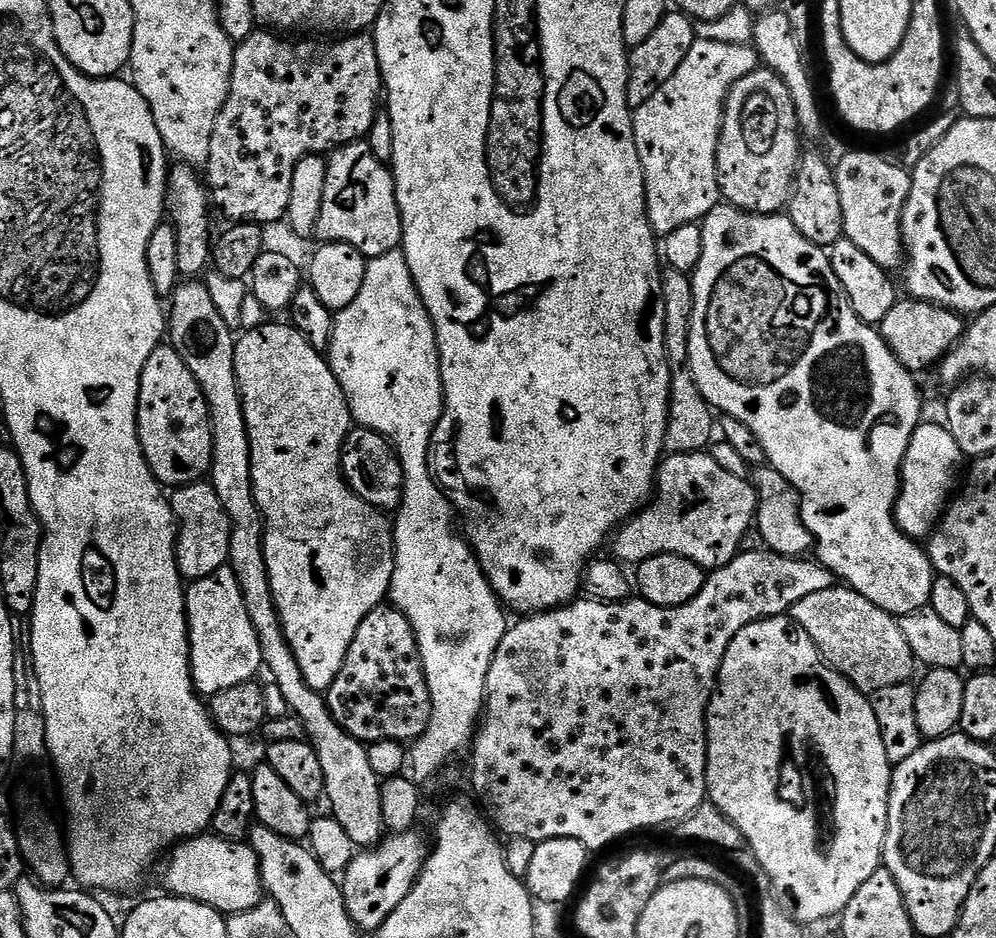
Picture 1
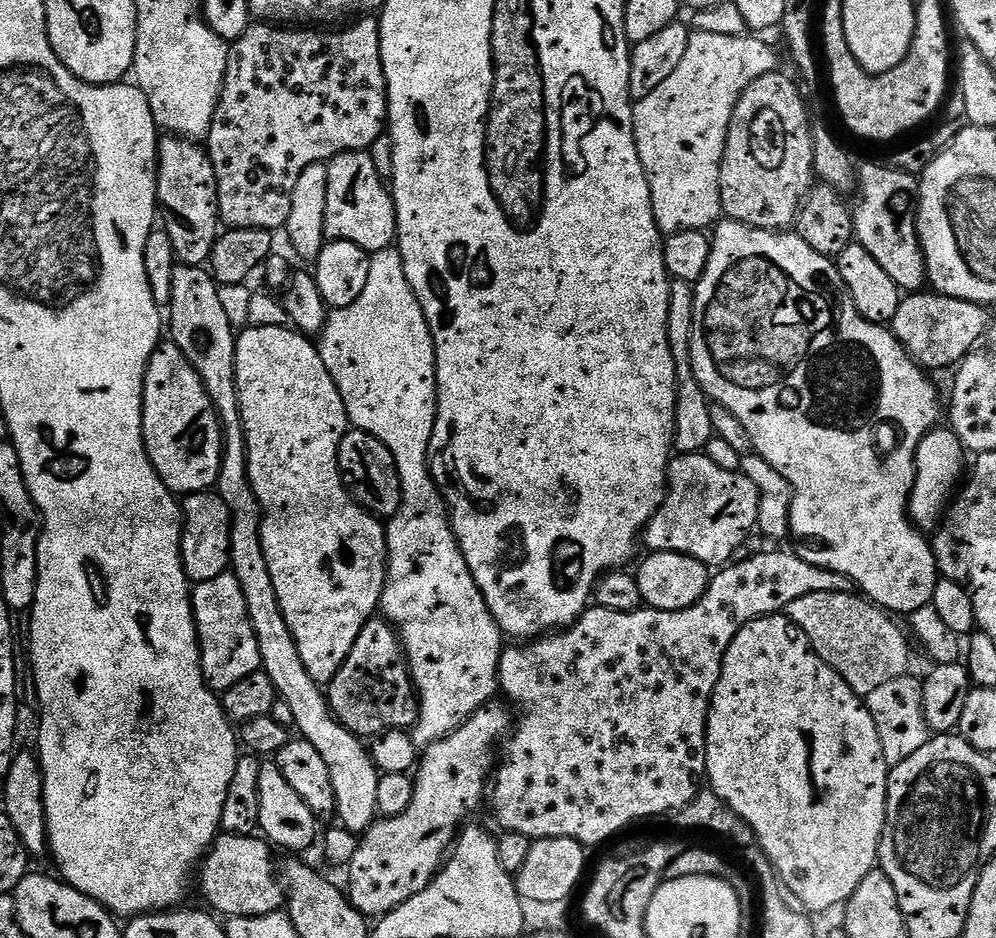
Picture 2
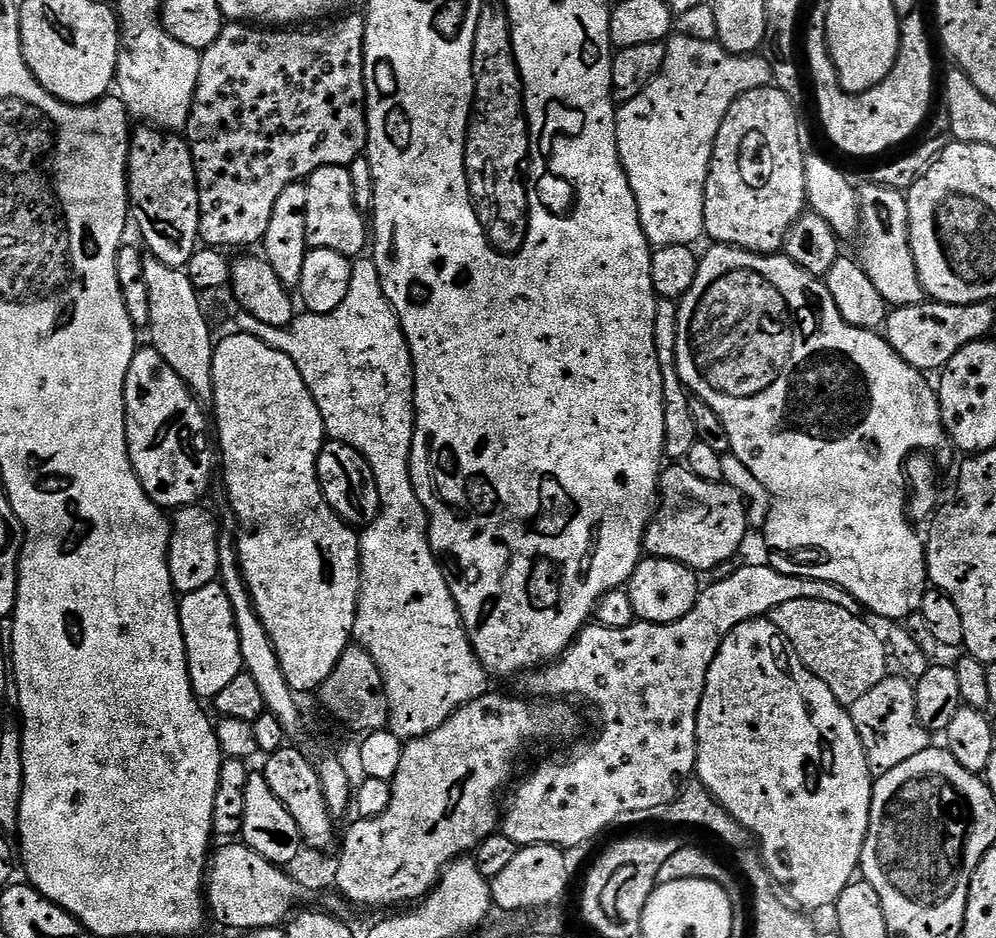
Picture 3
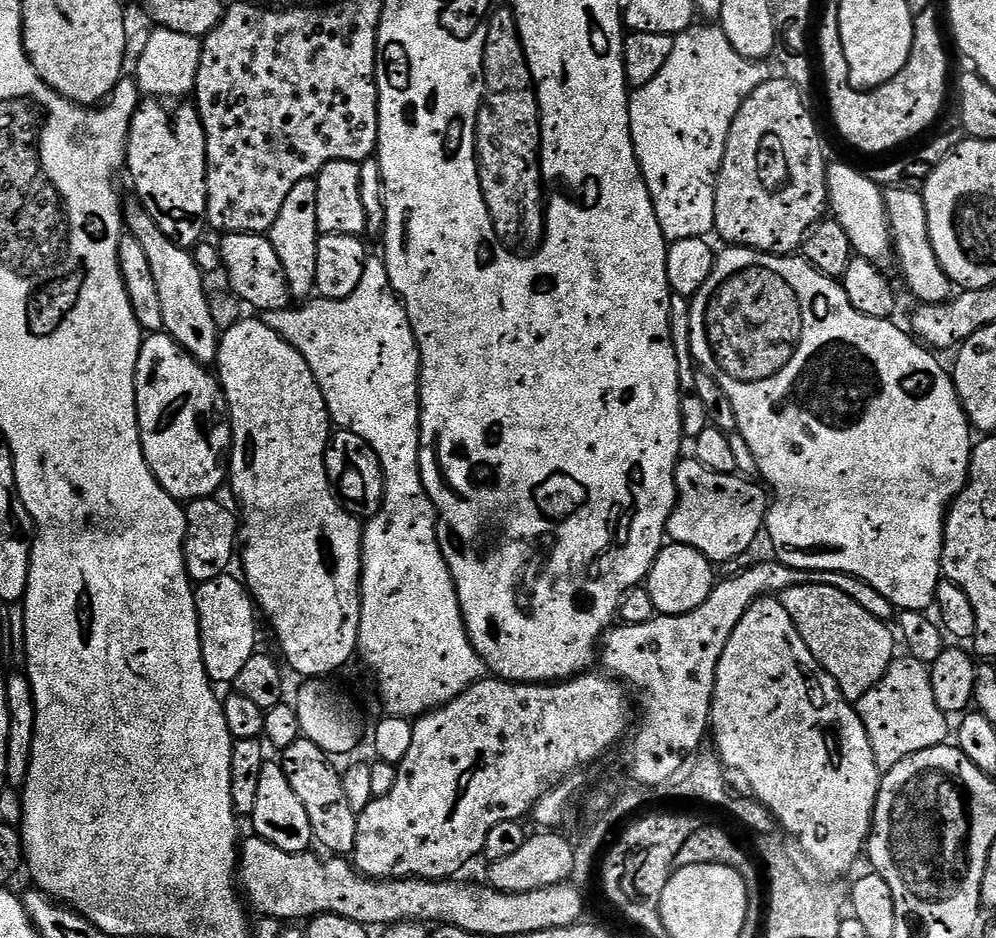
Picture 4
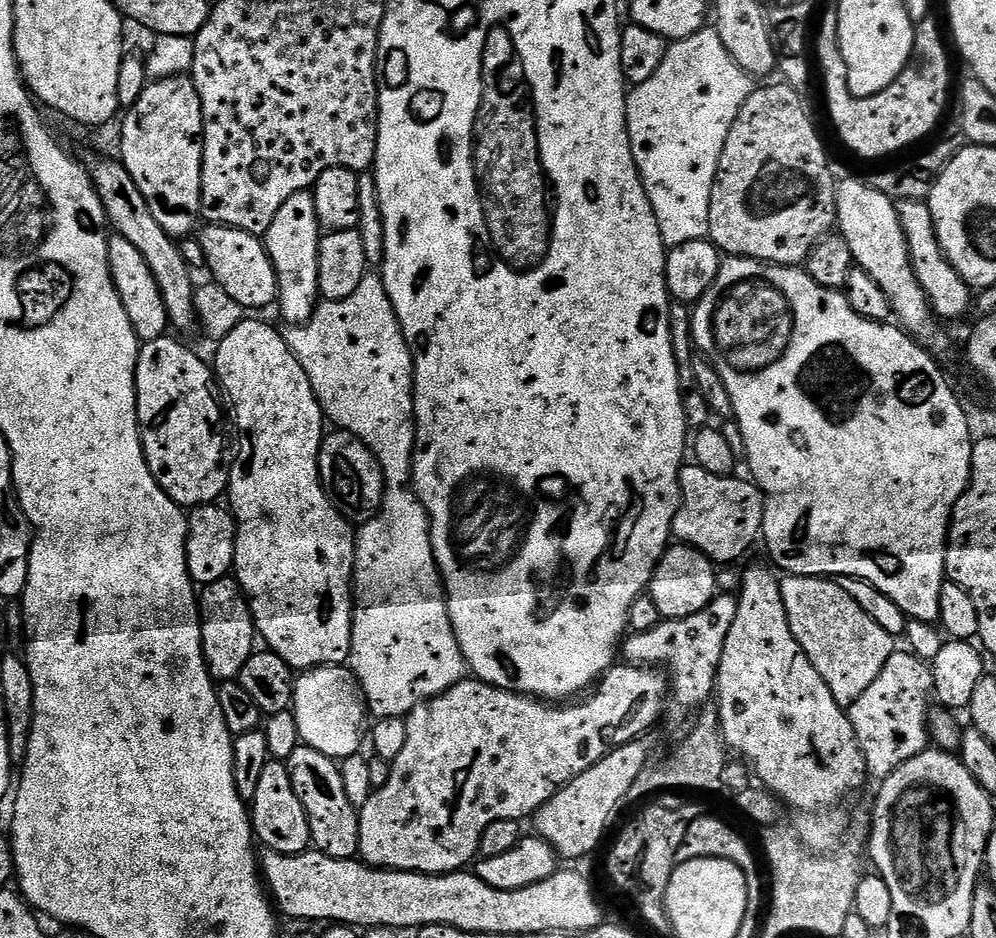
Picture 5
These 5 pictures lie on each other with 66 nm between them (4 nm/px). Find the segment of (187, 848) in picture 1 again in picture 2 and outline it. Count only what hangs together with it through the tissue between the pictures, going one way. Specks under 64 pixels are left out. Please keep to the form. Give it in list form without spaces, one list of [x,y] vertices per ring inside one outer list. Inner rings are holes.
[[[256,834],[217,835],[198,868],[200,892],[208,899],[207,907],[217,908],[212,910],[224,918],[265,916],[281,911],[286,904],[286,889],[271,851],[273,849]]]

